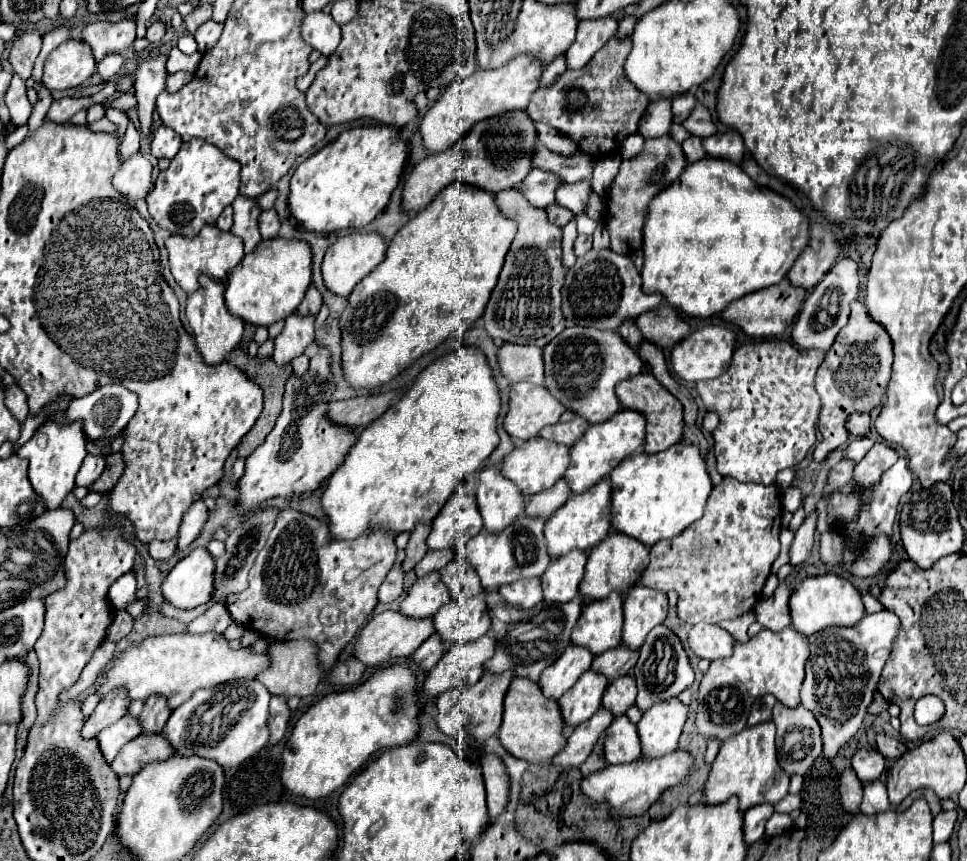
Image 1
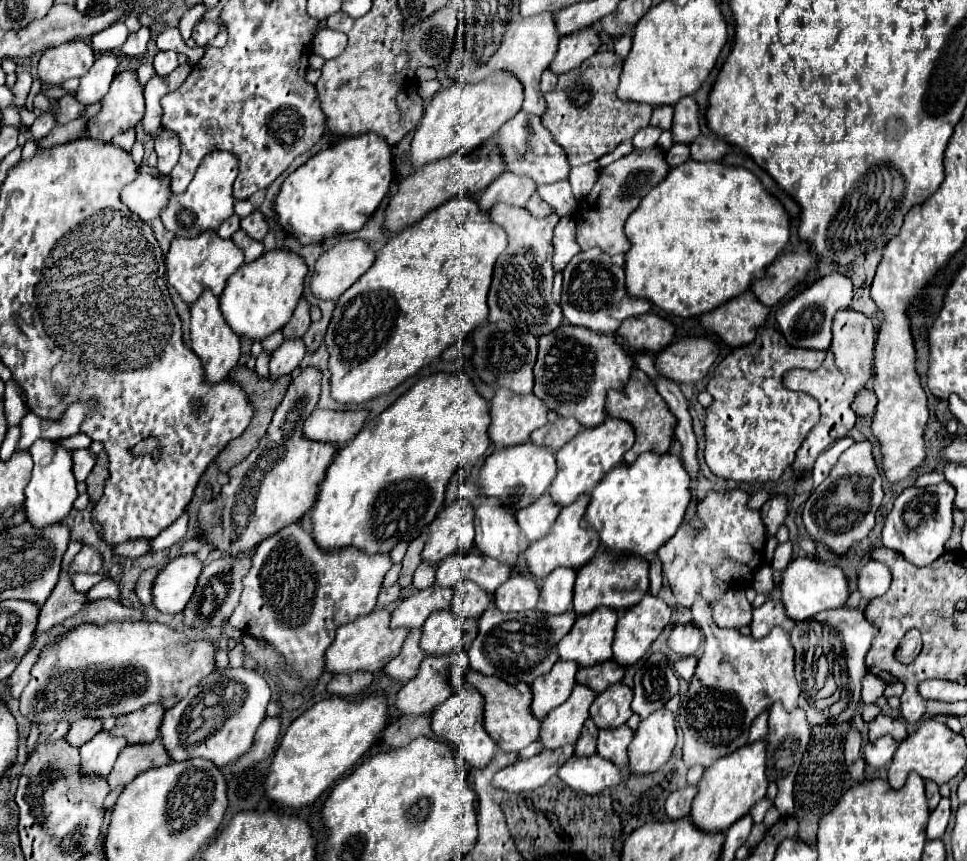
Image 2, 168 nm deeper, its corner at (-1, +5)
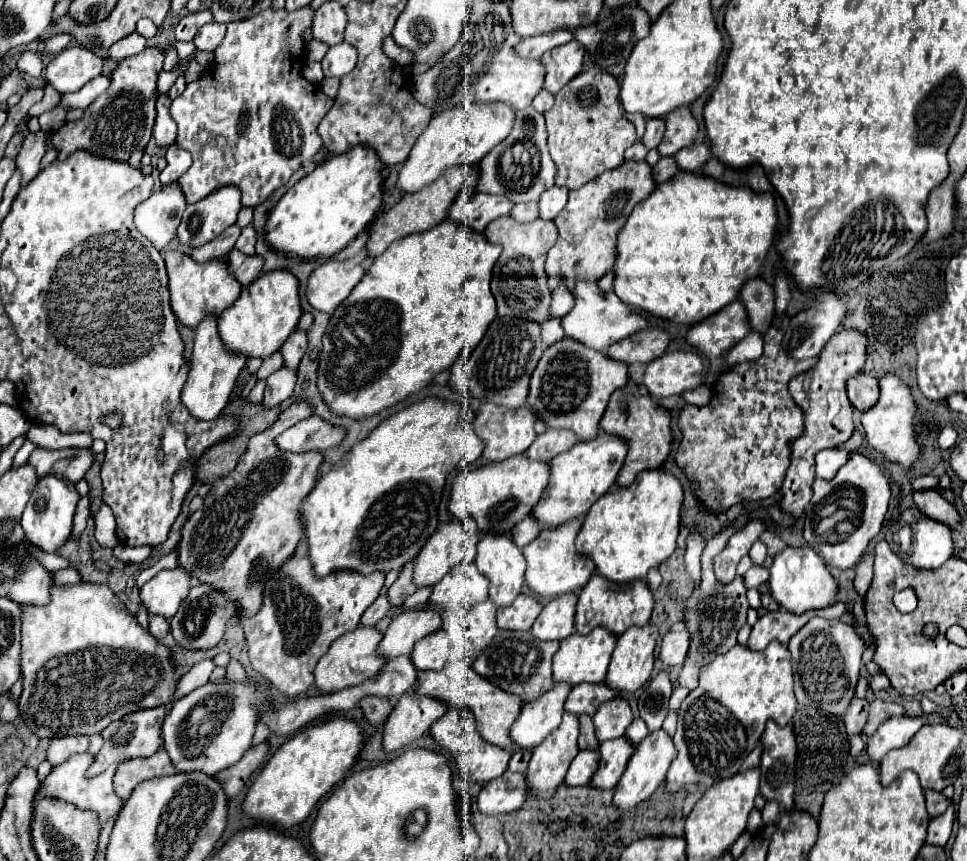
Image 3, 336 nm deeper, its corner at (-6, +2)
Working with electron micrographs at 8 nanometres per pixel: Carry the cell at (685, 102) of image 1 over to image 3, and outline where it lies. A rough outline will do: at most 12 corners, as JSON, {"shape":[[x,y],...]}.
{"shape":[[648,119],[642,143],[656,147],[666,133],[664,119]]}

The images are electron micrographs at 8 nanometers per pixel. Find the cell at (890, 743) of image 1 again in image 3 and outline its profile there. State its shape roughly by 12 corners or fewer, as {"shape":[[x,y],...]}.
{"shape":[[876,699],[870,703],[870,717],[864,733],[870,737],[890,717],[904,715],[904,707]]}

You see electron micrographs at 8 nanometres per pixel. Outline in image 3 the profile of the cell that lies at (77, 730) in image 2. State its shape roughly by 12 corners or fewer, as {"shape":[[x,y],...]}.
{"shape":[[88,735],[54,737],[48,761],[58,765],[88,751]]}

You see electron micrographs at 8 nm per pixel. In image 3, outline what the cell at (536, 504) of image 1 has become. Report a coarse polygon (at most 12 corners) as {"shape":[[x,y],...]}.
{"shape":[[526,515],[510,531],[518,547],[526,547],[542,527],[530,515]]}

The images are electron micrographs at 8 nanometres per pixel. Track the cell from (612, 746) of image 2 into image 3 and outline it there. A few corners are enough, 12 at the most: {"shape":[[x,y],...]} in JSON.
{"shape":[[620,737],[602,743],[600,767],[590,785],[612,789],[634,747]]}

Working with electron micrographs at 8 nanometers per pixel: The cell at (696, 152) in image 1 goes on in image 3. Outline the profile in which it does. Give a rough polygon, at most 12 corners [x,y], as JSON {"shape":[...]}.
{"shape":[[660,157],[654,165],[656,183],[664,183],[676,171],[674,157]]}

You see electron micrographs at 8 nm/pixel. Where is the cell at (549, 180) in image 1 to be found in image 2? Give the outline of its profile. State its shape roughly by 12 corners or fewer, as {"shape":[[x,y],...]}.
{"shape":[[503,172],[477,204],[523,206],[537,186],[529,178]]}

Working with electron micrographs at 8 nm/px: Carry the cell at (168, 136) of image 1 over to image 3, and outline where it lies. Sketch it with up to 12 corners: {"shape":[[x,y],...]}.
{"shape":[[176,143],[166,147],[168,167],[162,185],[178,181],[192,165],[190,153]]}

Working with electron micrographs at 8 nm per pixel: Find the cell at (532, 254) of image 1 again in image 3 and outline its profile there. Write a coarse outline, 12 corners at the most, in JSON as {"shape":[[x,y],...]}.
{"shape":[[506,215],[484,233],[498,317],[548,321],[544,263],[554,221]]}

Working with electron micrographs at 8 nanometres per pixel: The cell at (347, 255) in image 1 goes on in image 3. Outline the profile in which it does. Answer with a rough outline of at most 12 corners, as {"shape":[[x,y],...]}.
{"shape":[[330,259],[308,281],[314,309],[332,313],[366,273]]}

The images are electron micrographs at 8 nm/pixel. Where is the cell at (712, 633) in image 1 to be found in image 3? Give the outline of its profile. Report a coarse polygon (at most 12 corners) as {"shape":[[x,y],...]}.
{"shape":[[684,623],[672,625],[662,639],[664,665],[682,665],[690,647]]}

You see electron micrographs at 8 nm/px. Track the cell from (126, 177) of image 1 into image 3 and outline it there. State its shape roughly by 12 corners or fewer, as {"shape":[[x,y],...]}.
{"shape":[[162,185],[134,209],[136,229],[162,251],[186,199]]}

